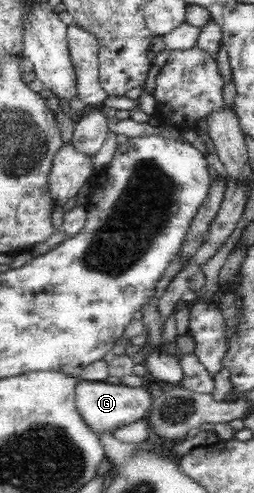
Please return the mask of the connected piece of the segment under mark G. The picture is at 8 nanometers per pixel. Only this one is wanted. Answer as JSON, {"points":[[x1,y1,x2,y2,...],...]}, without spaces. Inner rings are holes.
{"points":[[81,379,75,386,75,400,77,410,81,413,85,424,99,434,107,430,114,433,122,426,146,419,153,397,145,386,128,387,113,380,89,382]]}

